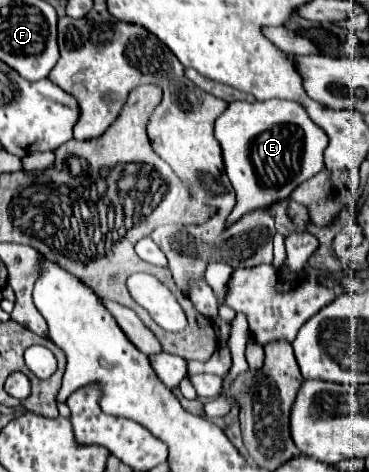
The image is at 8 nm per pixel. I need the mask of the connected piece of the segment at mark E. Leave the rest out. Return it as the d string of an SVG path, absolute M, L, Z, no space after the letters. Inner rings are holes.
M264 100L264 102L232 102L226 112L216 120L216 140L222 146L222 156L224 156L224 166L226 166L226 174L236 190L236 208L232 210L232 214L226 218L226 226L234 224L242 214L254 210L254 208L262 208L262 206L270 206L272 202L284 200L290 196L290 192L302 184L304 180L312 178L316 172L320 172L324 168L324 148L328 144L328 138L324 134L324 130L320 130L320 126L316 126L308 112L292 102L292 100Z

